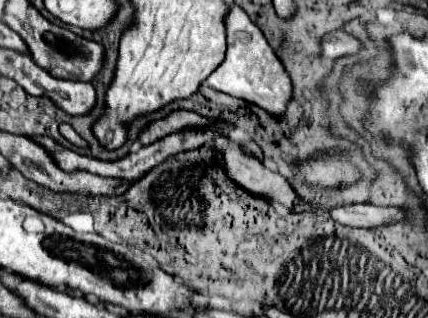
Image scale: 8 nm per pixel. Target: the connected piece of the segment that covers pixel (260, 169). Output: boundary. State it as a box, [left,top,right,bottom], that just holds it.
[213,144,301,210]

